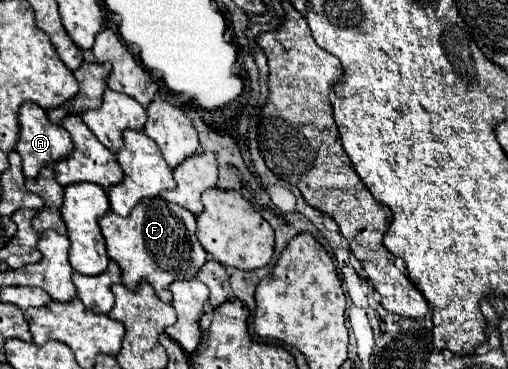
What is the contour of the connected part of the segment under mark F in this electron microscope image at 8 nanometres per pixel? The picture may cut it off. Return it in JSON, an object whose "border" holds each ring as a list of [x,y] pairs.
{"border":[[[162,198],[140,200],[126,218],[106,212],[98,218],[98,226],[106,240],[110,260],[122,270],[122,284],[126,288],[136,288],[144,280],[164,302],[172,300],[168,286],[174,280],[194,278],[208,256],[196,238],[196,216]]]}

